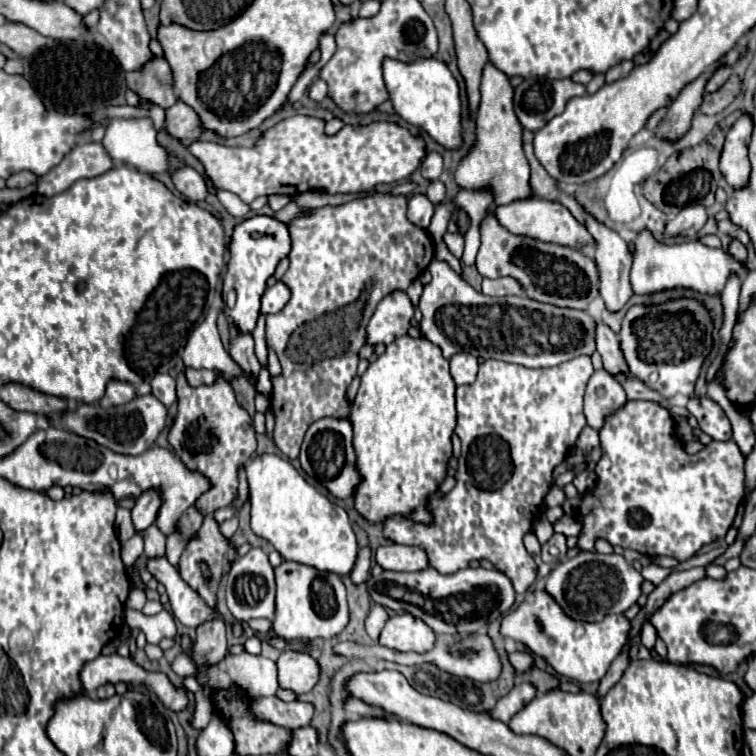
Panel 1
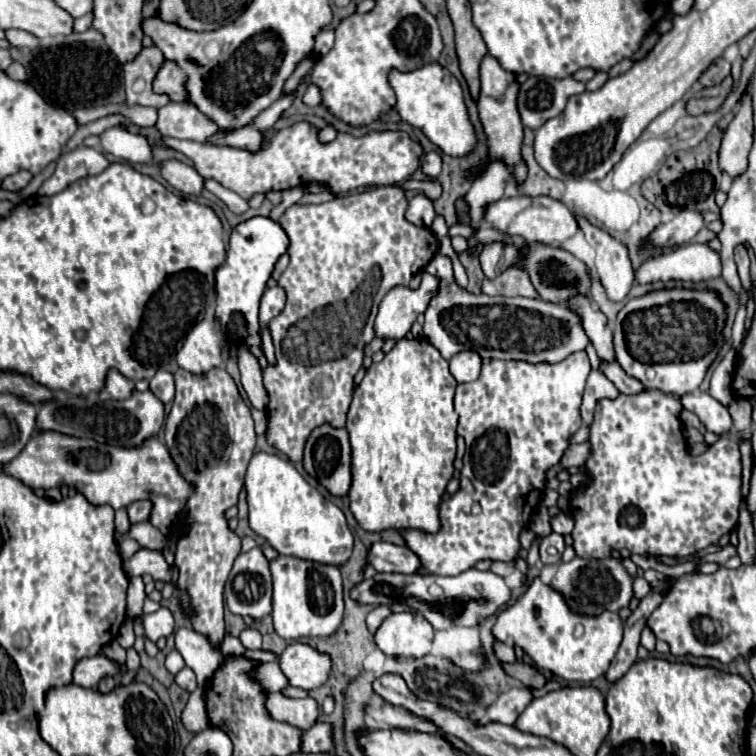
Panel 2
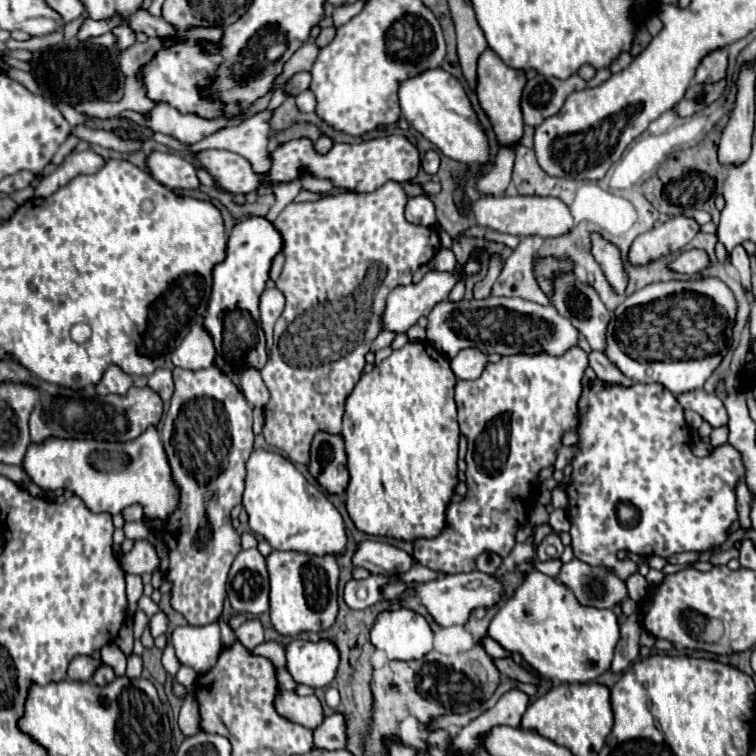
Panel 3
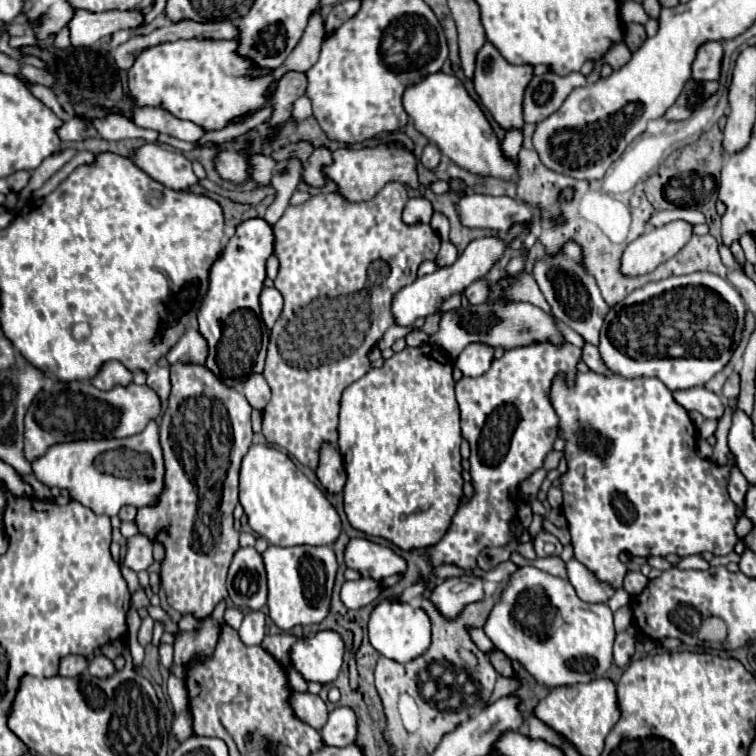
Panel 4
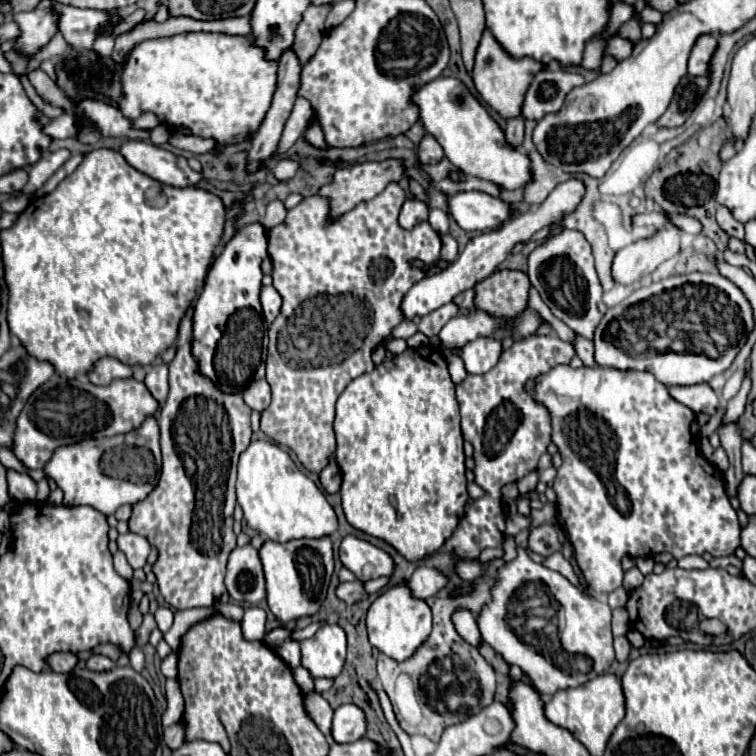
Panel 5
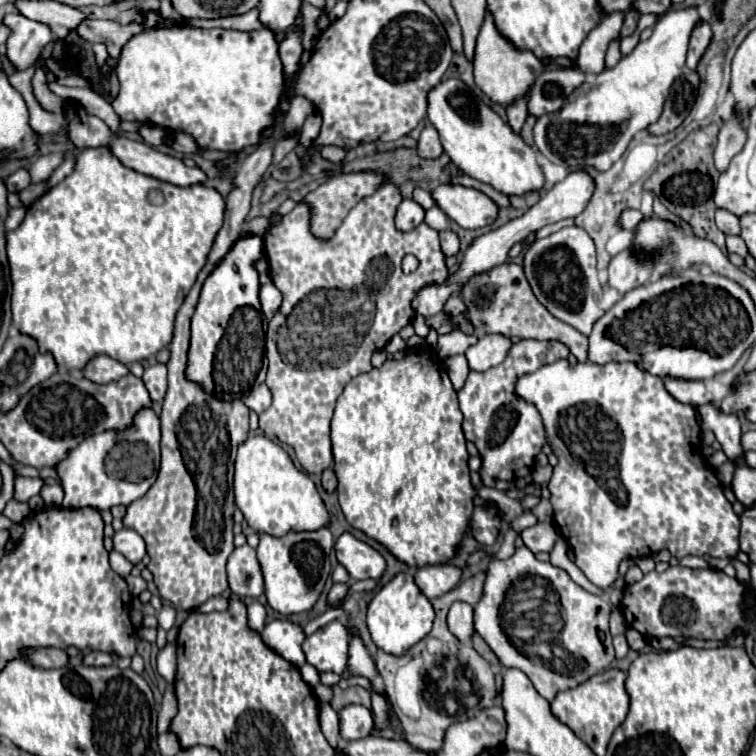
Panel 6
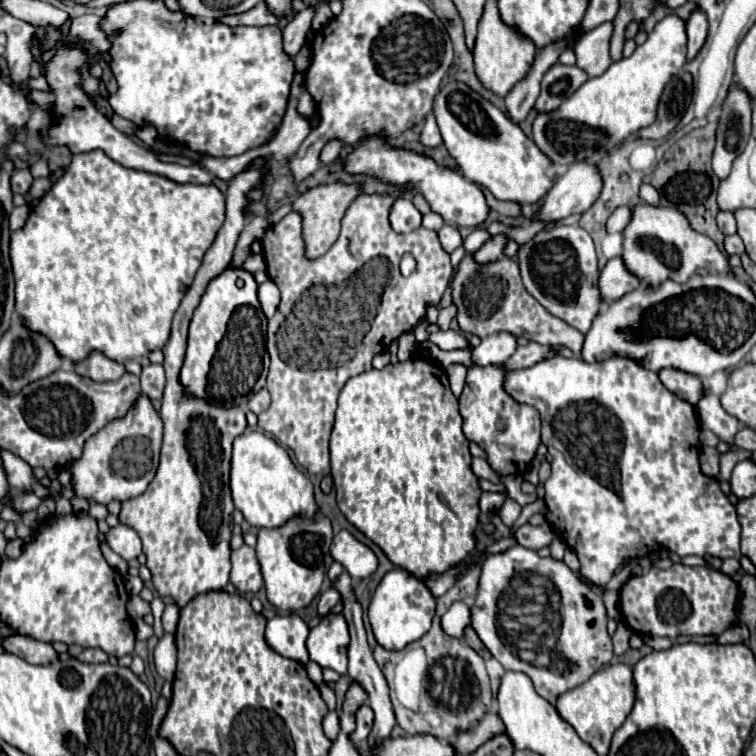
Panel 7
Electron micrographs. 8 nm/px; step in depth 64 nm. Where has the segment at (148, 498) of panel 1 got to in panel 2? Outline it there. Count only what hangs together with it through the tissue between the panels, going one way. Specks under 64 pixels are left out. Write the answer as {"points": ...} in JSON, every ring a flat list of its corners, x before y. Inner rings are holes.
{"points":[[132,502,128,508,128,518,130,522,146,522,148,520,148,514,150,514,150,502]]}

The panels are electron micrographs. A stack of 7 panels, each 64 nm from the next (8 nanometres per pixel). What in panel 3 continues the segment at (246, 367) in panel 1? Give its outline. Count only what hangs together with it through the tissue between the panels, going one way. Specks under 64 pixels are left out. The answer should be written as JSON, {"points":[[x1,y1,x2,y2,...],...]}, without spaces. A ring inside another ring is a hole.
{"points":[[246,368,242,372,240,388,242,388,246,400,250,402,250,406,254,406,254,408,264,408,268,404,268,400,270,400,270,392,268,392,260,372,254,370,254,368]]}

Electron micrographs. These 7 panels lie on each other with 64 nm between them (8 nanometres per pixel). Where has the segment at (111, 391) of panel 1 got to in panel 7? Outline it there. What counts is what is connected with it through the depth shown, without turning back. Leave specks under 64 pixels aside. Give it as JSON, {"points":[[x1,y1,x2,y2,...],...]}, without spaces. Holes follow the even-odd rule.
{"points":[[92,352,88,360,82,360,80,364,74,364,76,374,88,376,96,382,108,382,108,380,118,380,126,370,122,364,108,360,102,352]]}

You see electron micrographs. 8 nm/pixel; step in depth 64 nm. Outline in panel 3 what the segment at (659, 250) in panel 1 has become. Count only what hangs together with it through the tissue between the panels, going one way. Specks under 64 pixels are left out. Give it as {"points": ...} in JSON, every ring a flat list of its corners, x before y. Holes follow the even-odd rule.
{"points":[[702,250,682,252,682,254,670,264,670,268,678,270,678,272,684,272,684,274,690,274,690,276,700,274,700,270,702,270,704,266,708,266,708,256,706,256,706,252,702,252]]}

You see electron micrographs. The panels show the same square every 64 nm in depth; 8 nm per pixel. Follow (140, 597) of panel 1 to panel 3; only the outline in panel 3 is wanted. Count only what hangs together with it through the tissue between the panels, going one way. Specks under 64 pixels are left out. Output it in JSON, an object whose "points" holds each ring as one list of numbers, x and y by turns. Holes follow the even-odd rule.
{"points":[[126,574,126,590,128,590,128,602,130,612,136,612,136,602,142,596,142,580,136,574]]}

